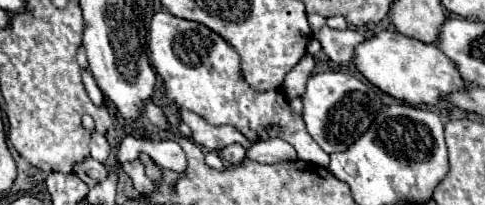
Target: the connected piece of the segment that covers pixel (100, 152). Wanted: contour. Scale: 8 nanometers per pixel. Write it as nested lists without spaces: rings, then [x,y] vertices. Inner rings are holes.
[[[93,133],[89,147],[91,147],[91,157],[93,157],[93,159],[97,159],[97,161],[107,161],[107,157],[109,157],[109,153],[111,153],[111,145],[109,145],[109,141],[107,141],[105,135]]]

